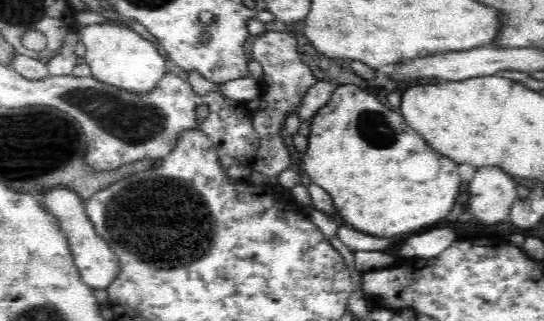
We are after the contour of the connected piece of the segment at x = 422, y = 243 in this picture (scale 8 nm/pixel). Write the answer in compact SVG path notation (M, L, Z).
M437 228L427 234L409 238L401 248L398 248L401 256L411 256L416 258L431 258L447 250L459 236L453 232L453 229Z

